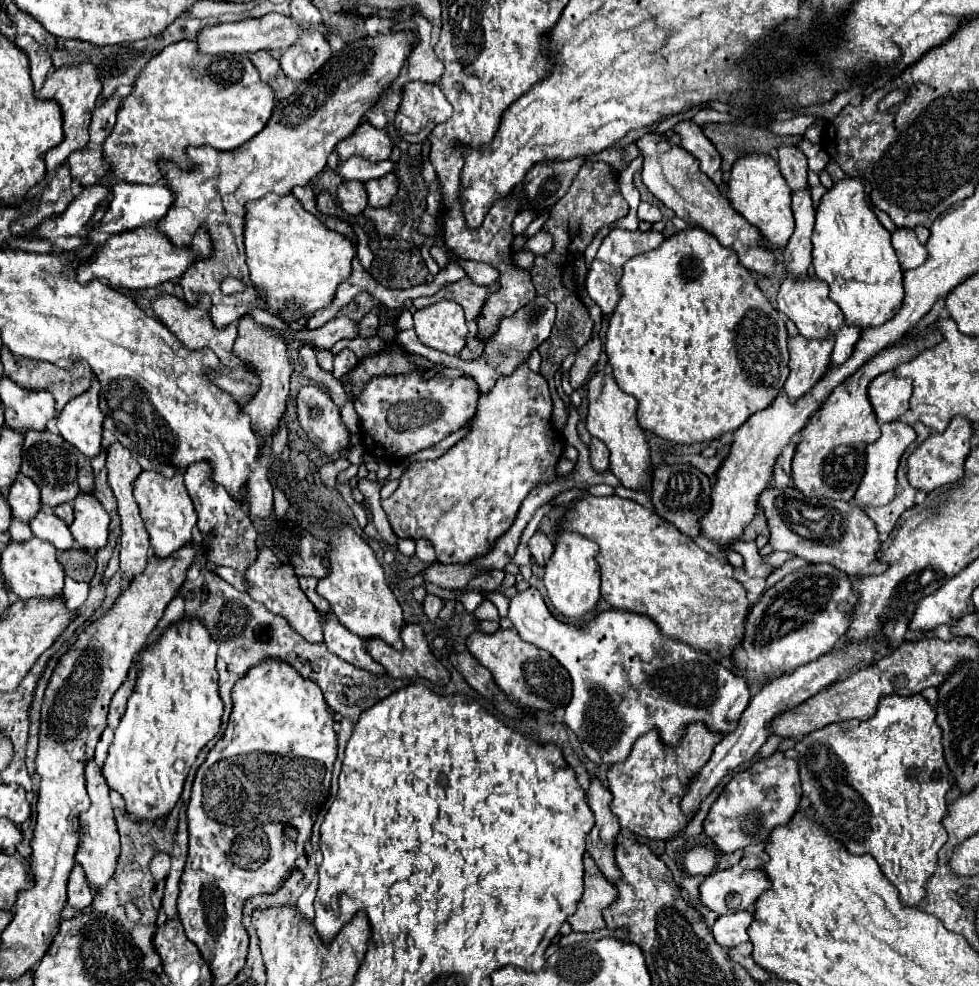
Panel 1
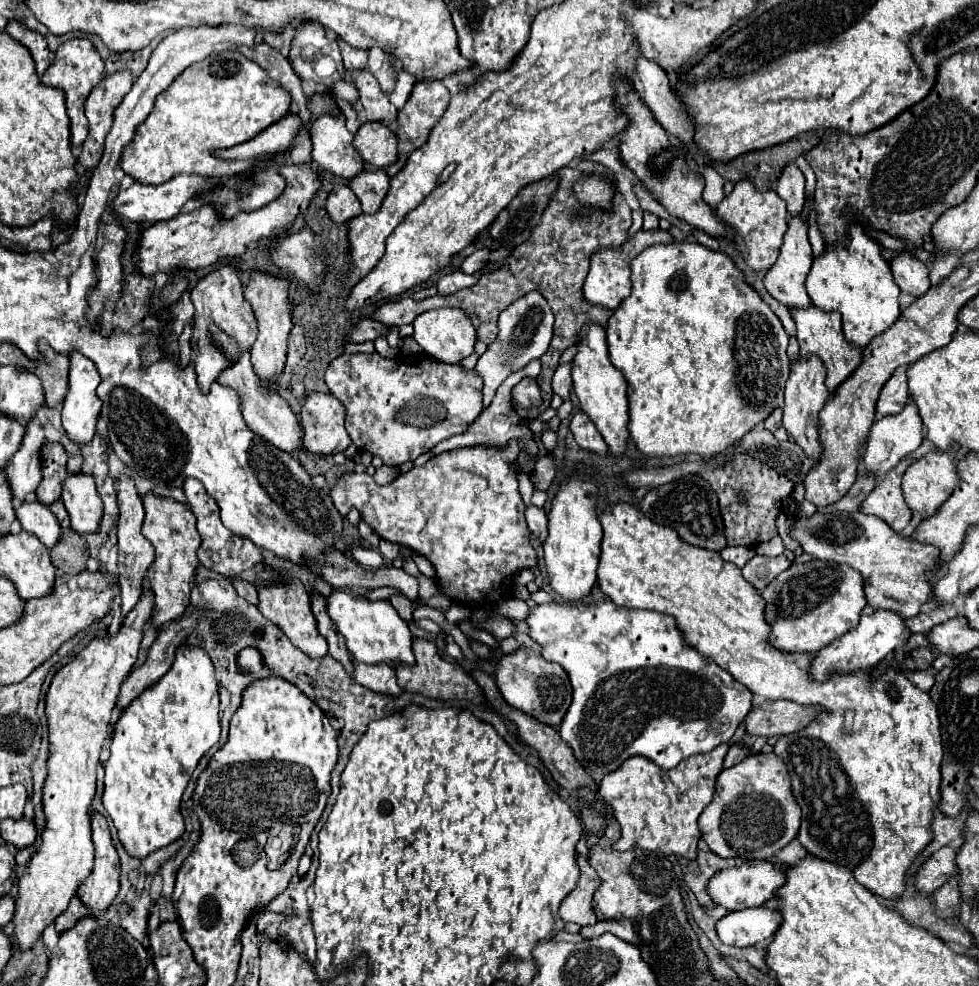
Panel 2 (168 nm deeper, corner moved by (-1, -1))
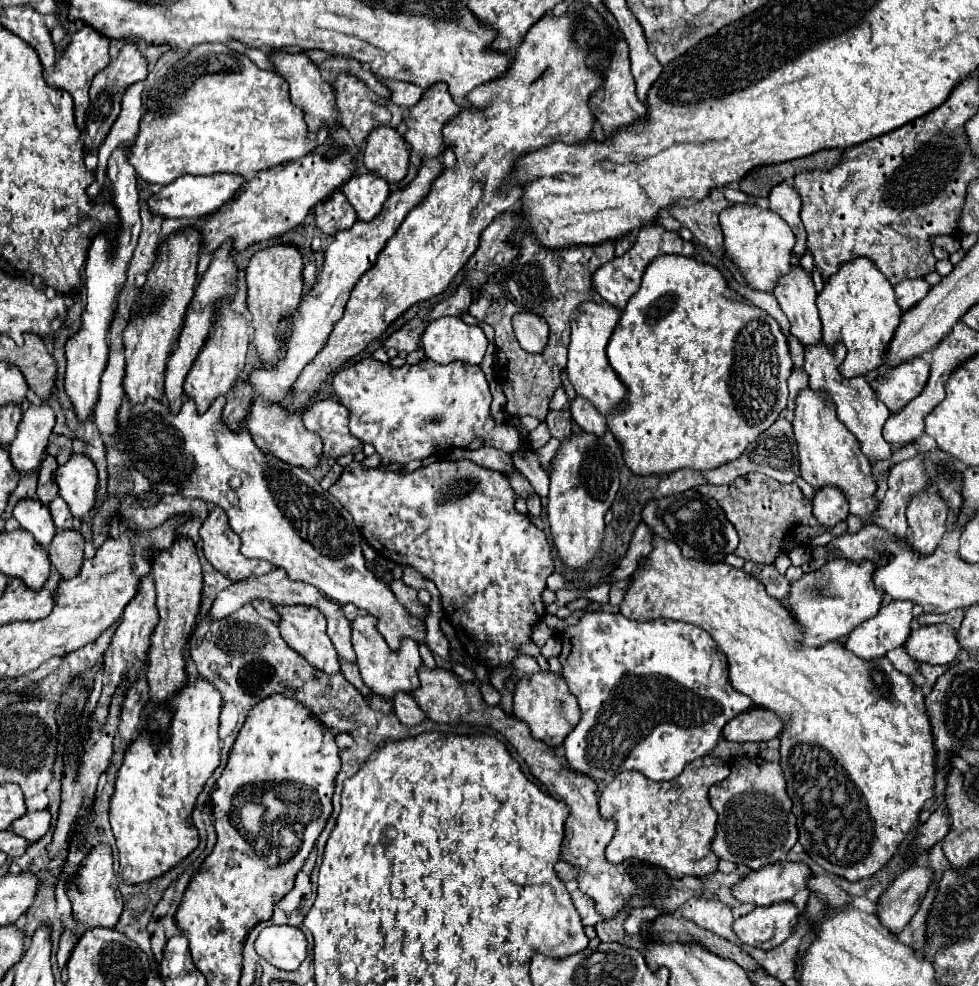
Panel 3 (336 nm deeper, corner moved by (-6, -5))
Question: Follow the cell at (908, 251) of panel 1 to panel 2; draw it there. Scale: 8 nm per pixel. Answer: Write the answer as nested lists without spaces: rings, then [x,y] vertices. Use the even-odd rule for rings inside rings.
[[[897,252],[895,258],[891,260],[891,270],[893,270],[897,286],[905,294],[921,296],[931,288],[929,268],[917,256],[909,252]]]

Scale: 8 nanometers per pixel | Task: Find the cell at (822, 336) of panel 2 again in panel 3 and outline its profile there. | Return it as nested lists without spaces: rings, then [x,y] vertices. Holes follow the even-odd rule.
[[[816,344],[814,348],[806,348],[806,362],[804,362],[804,370],[808,374],[808,384],[812,390],[816,392],[826,392],[828,398],[834,402],[836,412],[840,422],[858,438],[862,452],[866,454],[868,460],[878,462],[878,460],[886,460],[892,456],[892,446],[882,438],[882,426],[890,416],[890,410],[876,400],[874,390],[870,388],[870,384],[866,382],[864,376],[858,378],[844,378],[838,372],[838,366],[844,360],[844,352],[846,348],[842,344],[836,344],[834,348],[828,348],[826,344]]]

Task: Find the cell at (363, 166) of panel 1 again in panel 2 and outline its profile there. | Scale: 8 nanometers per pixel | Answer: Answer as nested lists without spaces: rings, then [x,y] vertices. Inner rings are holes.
[[[321,116],[311,126],[313,162],[321,170],[327,170],[339,178],[353,180],[365,170],[365,162],[353,150],[353,134],[345,128],[345,116],[339,118]]]

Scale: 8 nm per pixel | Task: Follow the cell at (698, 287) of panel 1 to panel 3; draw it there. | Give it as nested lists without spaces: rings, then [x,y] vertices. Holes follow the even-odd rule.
[[[666,254],[666,256],[654,258],[654,262],[648,264],[640,290],[628,300],[628,306],[622,312],[622,318],[620,318],[620,322],[618,322],[610,342],[606,346],[606,356],[608,356],[612,370],[616,372],[616,376],[620,378],[620,382],[628,390],[626,398],[616,406],[618,410],[614,410],[606,416],[608,428],[614,434],[614,438],[622,444],[622,456],[624,456],[626,466],[638,476],[670,474],[670,472],[676,472],[680,468],[712,470],[712,468],[718,468],[726,462],[732,462],[738,456],[742,456],[746,446],[750,442],[754,442],[758,438],[758,434],[762,434],[766,428],[770,428],[774,424],[774,420],[778,418],[778,414],[786,408],[786,400],[788,400],[786,380],[792,372],[792,358],[790,358],[786,336],[780,332],[778,322],[772,316],[768,316],[764,310],[748,304],[742,296],[732,292],[728,288],[728,282],[724,280],[724,276],[714,266],[698,264],[694,258]]]

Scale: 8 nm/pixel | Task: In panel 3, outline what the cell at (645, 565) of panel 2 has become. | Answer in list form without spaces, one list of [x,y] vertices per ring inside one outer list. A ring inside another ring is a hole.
[[[658,536],[654,538],[654,550],[652,554],[646,558],[646,564],[640,566],[634,572],[634,580],[624,596],[624,602],[620,604],[620,612],[630,618],[630,620],[640,620],[640,622],[648,622],[648,620],[656,620],[656,618],[672,618],[672,620],[680,620],[680,622],[688,622],[694,626],[700,626],[702,630],[706,630],[722,648],[722,652],[728,658],[730,664],[730,680],[734,690],[746,694],[748,698],[752,698],[754,706],[758,708],[768,708],[772,710],[782,722],[784,728],[780,732],[780,766],[784,770],[784,778],[786,778],[786,786],[788,786],[788,796],[792,800],[792,812],[798,818],[798,842],[804,846],[806,854],[818,864],[822,866],[826,872],[838,874],[850,882],[862,880],[862,878],[870,878],[874,876],[880,868],[884,868],[884,864],[896,854],[898,844],[906,838],[908,830],[918,826],[918,812],[922,810],[924,802],[928,798],[934,796],[934,776],[936,776],[936,768],[934,768],[934,756],[936,756],[936,748],[934,748],[934,736],[932,736],[932,728],[930,728],[930,720],[926,716],[926,708],[924,708],[924,696],[920,692],[920,686],[916,686],[906,674],[898,672],[892,662],[884,656],[884,658],[872,658],[872,660],[862,660],[858,656],[854,656],[850,650],[844,648],[842,642],[830,642],[826,646],[818,646],[818,648],[806,648],[806,646],[798,646],[802,644],[802,628],[796,624],[796,620],[792,618],[792,614],[782,606],[780,600],[774,600],[772,596],[766,594],[766,590],[762,588],[762,582],[750,578],[746,572],[736,570],[728,564],[706,564],[706,562],[694,562],[694,560],[686,560],[680,552],[676,544],[670,544],[668,540],[658,540]]]

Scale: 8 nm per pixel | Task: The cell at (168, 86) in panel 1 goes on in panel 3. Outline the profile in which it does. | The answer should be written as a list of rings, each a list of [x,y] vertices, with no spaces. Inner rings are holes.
[[[198,44],[190,48],[176,64],[170,78],[178,82],[168,84],[166,80],[156,90],[158,96],[170,104],[162,104],[158,98],[148,98],[146,114],[142,116],[136,142],[130,150],[130,164],[148,184],[166,186],[186,174],[210,176],[216,172],[234,172],[252,178],[260,170],[310,154],[328,138],[326,126],[316,134],[308,132],[302,110],[290,102],[288,84],[282,76],[276,76],[274,70],[260,70],[248,56],[234,52],[226,44]],[[180,78],[190,80],[190,84],[182,86]]]

